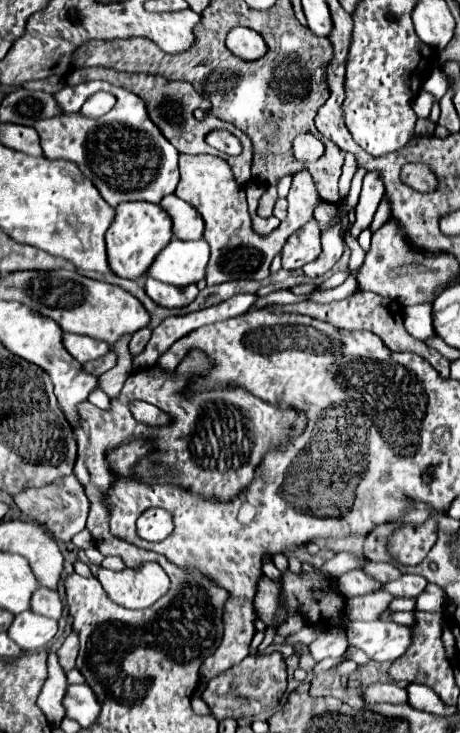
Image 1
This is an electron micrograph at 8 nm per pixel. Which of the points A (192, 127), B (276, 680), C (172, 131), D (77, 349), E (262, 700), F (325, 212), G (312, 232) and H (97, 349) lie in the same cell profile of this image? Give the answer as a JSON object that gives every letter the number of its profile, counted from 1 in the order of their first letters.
{"A":1,"B":2,"C":1,"D":3,"E":2,"F":4,"G":5,"H":3}

